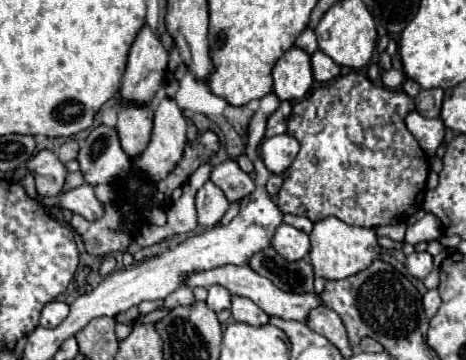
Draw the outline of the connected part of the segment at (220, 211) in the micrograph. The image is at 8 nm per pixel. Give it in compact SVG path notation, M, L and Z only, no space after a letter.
M207 181L195 195L195 207L197 207L197 223L201 227L215 227L225 215L229 201L215 183Z

